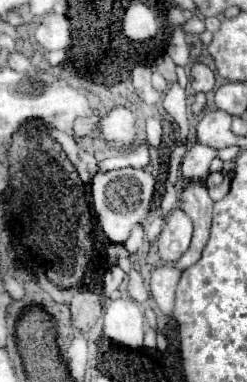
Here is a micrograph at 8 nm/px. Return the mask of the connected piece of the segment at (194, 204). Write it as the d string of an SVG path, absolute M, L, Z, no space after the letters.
M189 186L183 190L181 196L181 208L185 208L185 212L189 214L189 218L195 224L195 232L193 232L193 240L189 250L181 256L181 260L177 260L177 268L185 270L191 264L195 264L201 258L201 252L209 240L209 230L211 230L211 208L213 208L213 200L207 194L205 186Z

